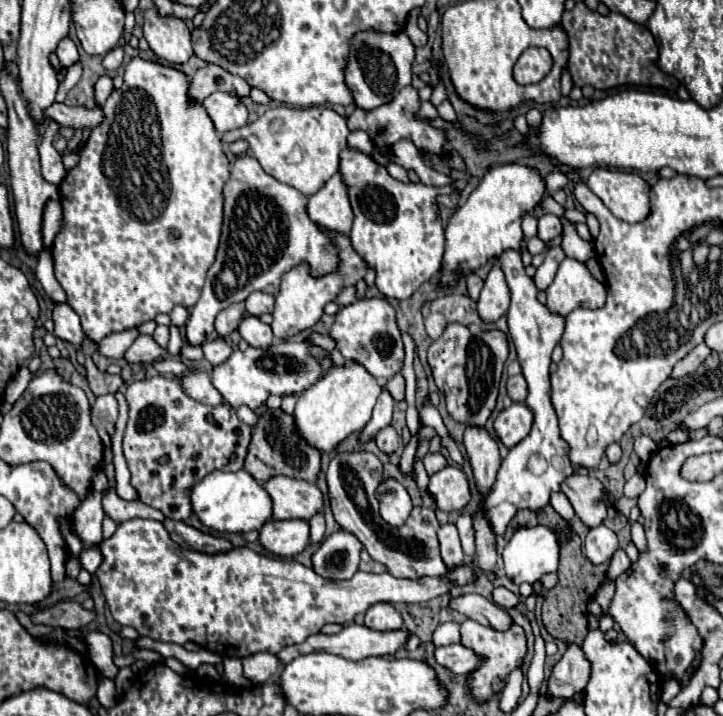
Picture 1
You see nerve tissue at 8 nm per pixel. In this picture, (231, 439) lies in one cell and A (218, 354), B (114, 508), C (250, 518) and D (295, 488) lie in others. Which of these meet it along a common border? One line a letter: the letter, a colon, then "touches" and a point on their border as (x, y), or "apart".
A: apart
B: touches (153, 507)
C: touches (202, 478)
D: apart

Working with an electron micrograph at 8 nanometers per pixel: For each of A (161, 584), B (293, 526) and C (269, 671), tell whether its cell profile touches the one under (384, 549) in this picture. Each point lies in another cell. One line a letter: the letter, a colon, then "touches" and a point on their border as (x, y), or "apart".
A: touches (416, 577)
B: apart
C: apart

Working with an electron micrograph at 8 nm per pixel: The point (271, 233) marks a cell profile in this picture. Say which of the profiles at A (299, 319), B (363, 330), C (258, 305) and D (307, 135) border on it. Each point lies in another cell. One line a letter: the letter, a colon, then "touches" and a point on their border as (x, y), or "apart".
A: touches (308, 262)
B: apart
C: touches (260, 290)
D: touches (275, 178)

